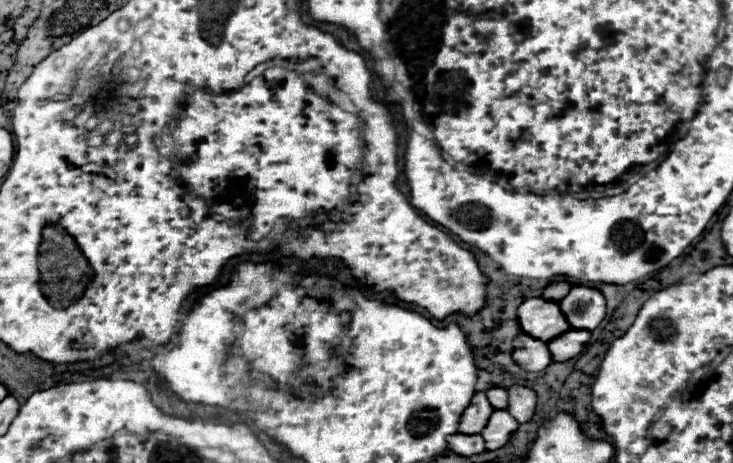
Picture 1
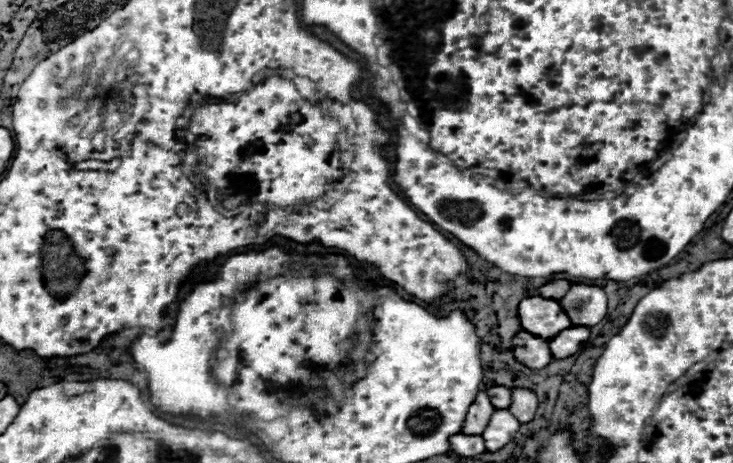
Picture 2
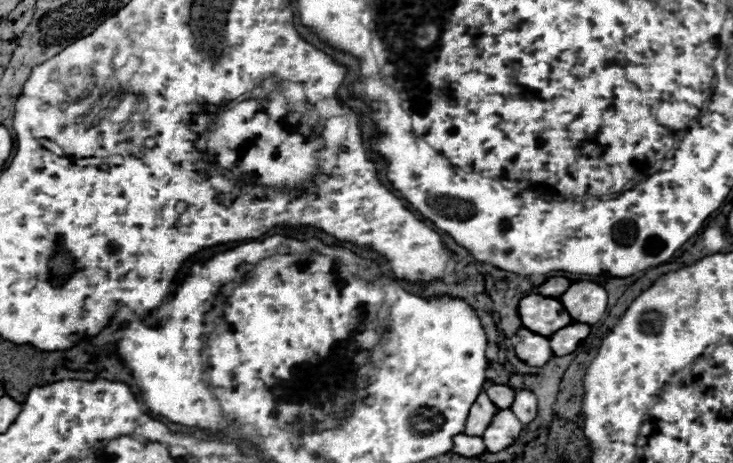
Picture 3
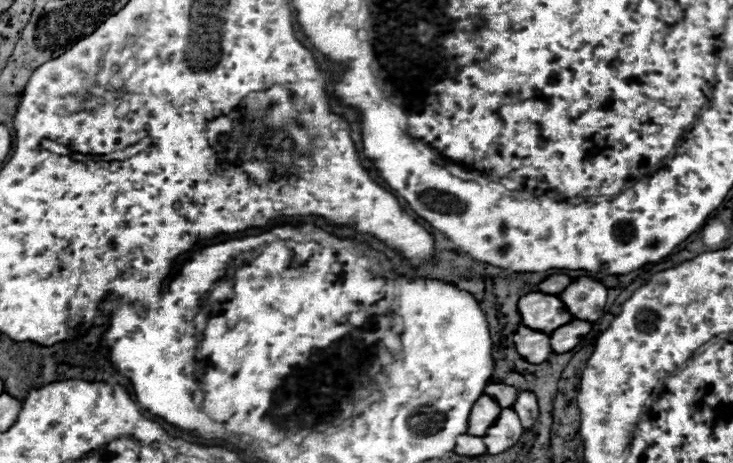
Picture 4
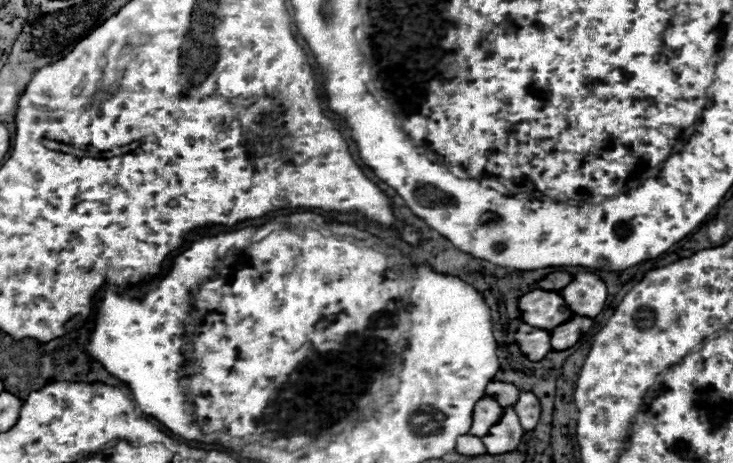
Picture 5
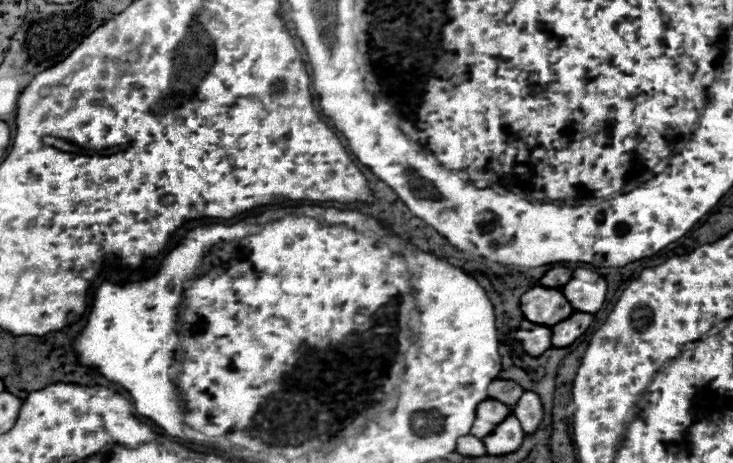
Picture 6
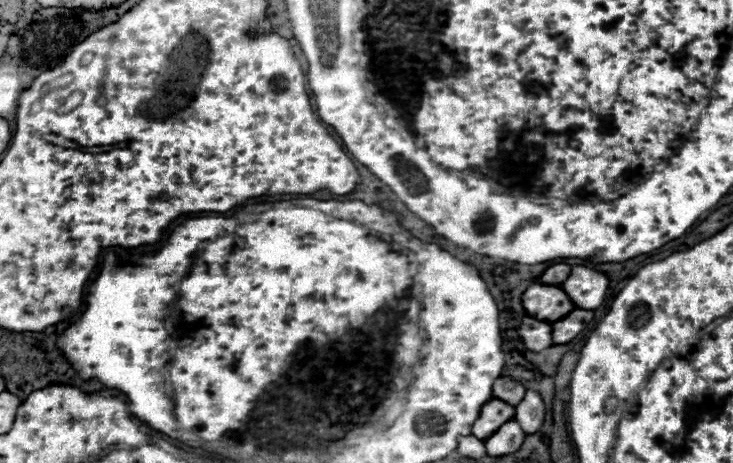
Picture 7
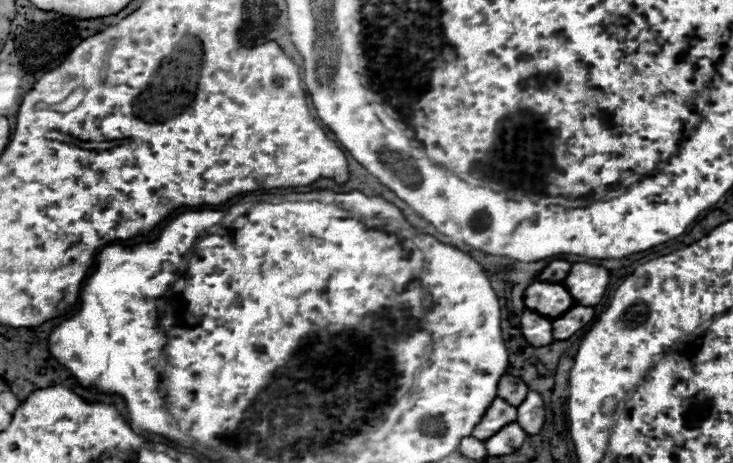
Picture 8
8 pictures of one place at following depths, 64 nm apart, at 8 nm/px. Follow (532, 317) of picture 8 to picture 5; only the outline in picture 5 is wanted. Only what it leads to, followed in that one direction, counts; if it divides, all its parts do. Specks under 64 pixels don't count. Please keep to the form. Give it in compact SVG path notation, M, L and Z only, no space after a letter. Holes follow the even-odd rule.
M520 324L514 338L516 338L522 354L526 358L530 358L532 362L542 360L552 350L548 330L540 330L540 328L534 328L534 326L528 326L528 324Z

